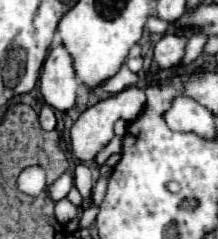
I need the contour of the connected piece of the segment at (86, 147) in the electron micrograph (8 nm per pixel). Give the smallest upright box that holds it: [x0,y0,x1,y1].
[71,87,145,161]

